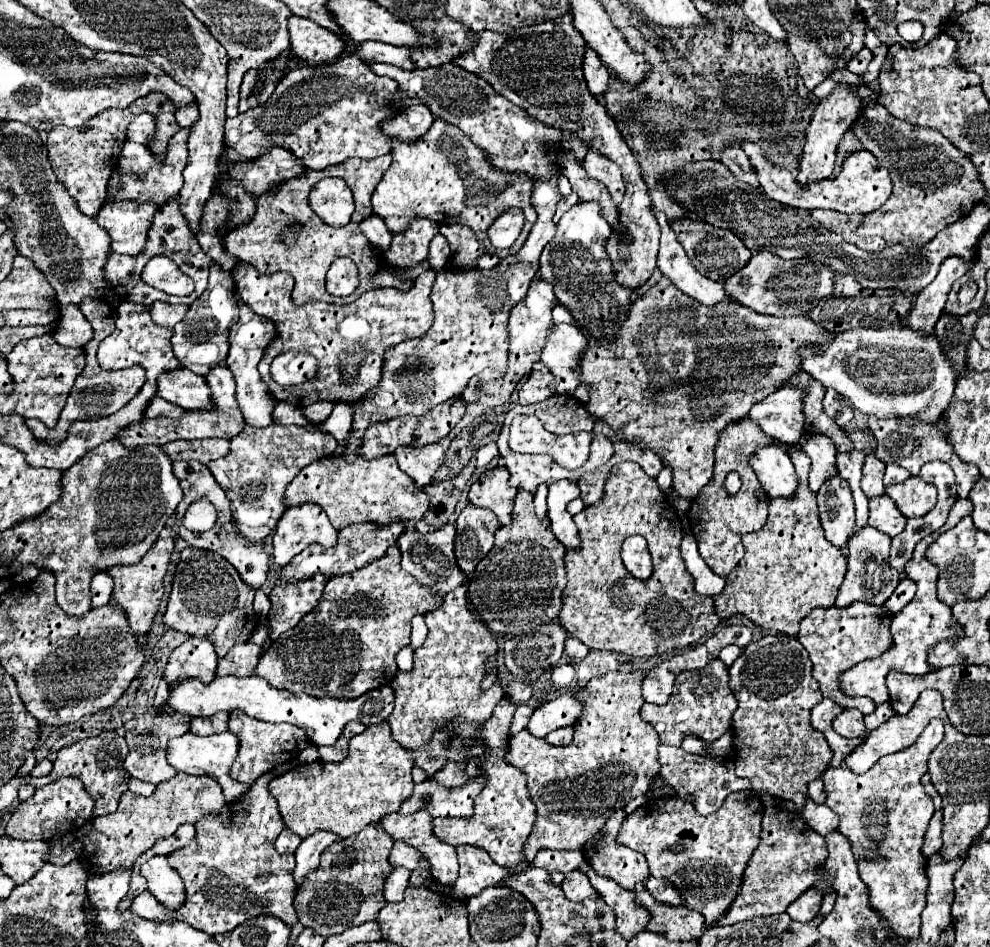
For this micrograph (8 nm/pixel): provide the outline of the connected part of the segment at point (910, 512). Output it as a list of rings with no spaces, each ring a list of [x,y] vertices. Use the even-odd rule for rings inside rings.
[[[909,477],[905,483],[887,485],[885,493],[895,501],[903,517],[923,517],[937,501],[937,489],[921,477]]]

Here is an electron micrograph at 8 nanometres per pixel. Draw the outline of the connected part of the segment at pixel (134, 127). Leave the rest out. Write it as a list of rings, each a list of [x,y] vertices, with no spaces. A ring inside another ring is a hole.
[[[141,113],[127,129],[127,141],[133,141],[133,143],[143,143],[147,145],[151,141],[155,133],[155,121],[153,121],[153,115],[149,113]]]

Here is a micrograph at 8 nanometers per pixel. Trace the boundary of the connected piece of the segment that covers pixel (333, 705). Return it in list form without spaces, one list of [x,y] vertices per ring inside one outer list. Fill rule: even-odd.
[[[215,677],[209,685],[203,685],[201,681],[183,681],[175,687],[169,689],[169,705],[175,711],[187,713],[191,717],[207,717],[207,715],[215,715],[217,711],[243,711],[253,719],[259,721],[285,721],[285,723],[293,723],[301,729],[305,729],[307,737],[317,745],[333,745],[337,741],[337,737],[341,735],[343,727],[349,721],[361,721],[363,725],[371,725],[371,723],[381,723],[385,721],[391,711],[393,711],[393,689],[389,685],[383,685],[379,689],[373,689],[371,693],[365,693],[357,699],[333,699],[333,697],[325,697],[325,699],[315,699],[307,693],[289,693],[289,691],[281,691],[271,687],[265,679],[261,677]]]

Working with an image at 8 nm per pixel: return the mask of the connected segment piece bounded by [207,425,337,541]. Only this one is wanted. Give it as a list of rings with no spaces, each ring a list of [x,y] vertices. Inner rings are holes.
[[[247,425],[241,435],[233,437],[231,449],[225,457],[211,461],[207,467],[215,481],[231,501],[233,523],[241,535],[251,541],[265,539],[285,513],[285,489],[293,477],[309,463],[333,455],[337,441],[321,431],[307,431],[297,425],[269,425],[265,429],[253,429]]]

